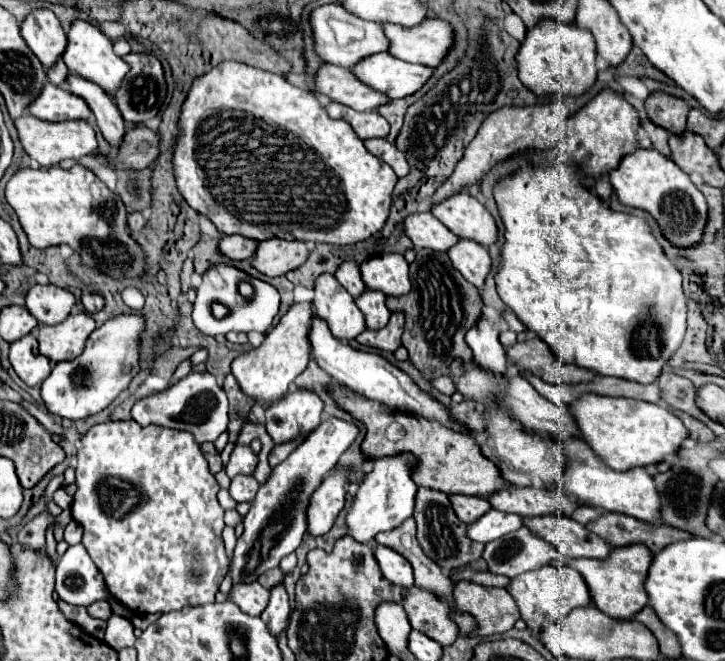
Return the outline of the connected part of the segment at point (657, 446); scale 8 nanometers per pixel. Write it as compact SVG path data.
M586 392L578 396L578 402L572 402L568 410L582 434L582 440L590 444L594 454L598 454L598 458L606 462L606 466L614 470L656 464L664 460L664 456L676 454L680 442L688 436L688 430L678 416L674 416L660 404L650 404L642 400Z

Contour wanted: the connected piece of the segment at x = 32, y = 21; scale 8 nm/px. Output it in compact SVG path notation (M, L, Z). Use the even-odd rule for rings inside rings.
M34 8L20 24L20 32L28 48L46 68L52 66L66 48L66 32L48 8Z

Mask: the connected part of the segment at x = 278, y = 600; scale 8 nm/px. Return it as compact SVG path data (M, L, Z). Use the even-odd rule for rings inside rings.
M284 584L270 588L270 602L260 616L276 636L286 628L286 622L290 616L290 600Z

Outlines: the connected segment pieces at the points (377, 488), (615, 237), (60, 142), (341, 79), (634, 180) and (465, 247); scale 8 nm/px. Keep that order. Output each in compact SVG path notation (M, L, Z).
M394 454L374 460L374 470L366 474L364 482L358 488L354 504L346 514L350 536L362 544L372 542L378 532L392 530L414 514L414 496L418 486L412 480L412 472L416 468L416 462L418 460L412 454Z
M557 160L548 166L537 166L526 164L518 168L516 172L502 176L494 184L494 200L498 206L500 220L504 224L504 244L500 248L500 268L494 276L496 280L496 290L502 298L502 302L520 318L520 322L536 332L560 358L562 364L576 364L584 366L588 370L596 370L602 376L618 376L618 378L628 378L636 380L640 384L650 384L658 378L662 366L670 360L670 356L680 348L686 332L686 298L682 292L682 274L674 266L674 262L666 256L664 248L658 244L654 238L648 222L644 218L626 214L626 212L616 212L612 210L598 194L592 194L582 182L578 169L574 165L561 164Z
M22 116L16 122L18 128L18 136L20 142L24 146L24 150L28 152L28 156L32 160L36 160L40 166L56 166L60 160L72 158L72 160L80 160L86 154L96 152L98 148L98 140L96 140L96 132L86 124L86 120L66 120L66 122L46 122L34 116Z
M322 64L312 80L316 92L322 92L330 100L354 110L376 110L380 104L388 102L382 92L376 92L370 86L358 82L350 70L334 64Z
M638 148L634 154L624 156L618 168L608 174L608 178L620 202L626 206L648 210L672 244L692 246L700 242L708 210L706 198L692 184L690 176L676 166L674 160L666 158L654 148Z
M458 238L456 246L448 250L454 268L476 288L482 288L486 274L490 272L492 260L482 244L470 242L470 238Z

